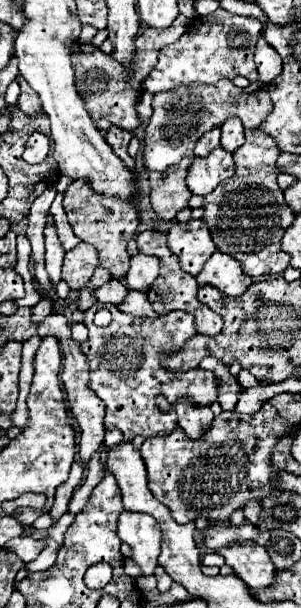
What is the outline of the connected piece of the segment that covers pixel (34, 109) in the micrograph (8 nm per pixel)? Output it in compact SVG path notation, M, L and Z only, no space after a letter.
M17 76L17 80L19 80L19 84L21 84L21 96L19 96L19 100L17 100L17 106L19 106L19 110L25 114L25 116L29 116L29 118L35 118L35 116L39 116L41 114L41 98L29 88L29 84L25 84L25 80L21 78L21 76Z

